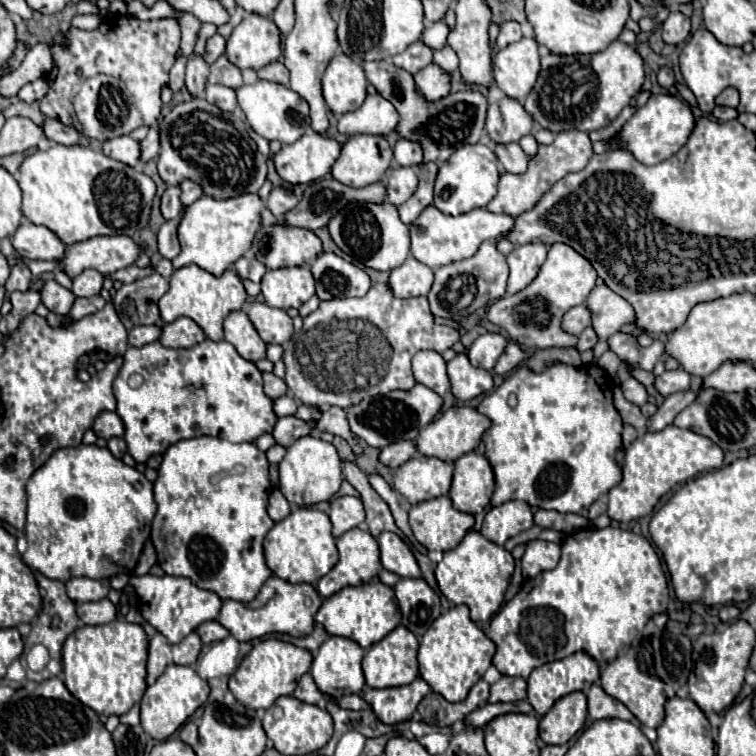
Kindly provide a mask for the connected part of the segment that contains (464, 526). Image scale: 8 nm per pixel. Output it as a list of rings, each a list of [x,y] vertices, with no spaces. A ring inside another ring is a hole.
[[[448,495],[412,505],[410,527],[420,545],[428,551],[454,549],[474,527],[474,517],[454,509]]]

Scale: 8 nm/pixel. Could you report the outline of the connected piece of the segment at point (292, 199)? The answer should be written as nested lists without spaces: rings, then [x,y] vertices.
[[[274,187],[270,191],[268,197],[268,209],[272,211],[274,217],[282,217],[286,211],[290,211],[292,207],[296,207],[298,199],[292,193],[292,189],[284,189],[284,187]]]

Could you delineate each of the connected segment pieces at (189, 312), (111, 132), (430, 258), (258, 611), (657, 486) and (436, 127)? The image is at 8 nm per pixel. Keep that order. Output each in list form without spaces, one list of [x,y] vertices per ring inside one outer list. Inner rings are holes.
[[[190,265],[172,273],[170,289],[162,295],[162,299],[158,301],[158,307],[160,307],[160,319],[164,323],[172,323],[178,317],[190,317],[204,329],[208,339],[222,341],[224,339],[222,323],[226,315],[234,309],[240,309],[244,301],[246,301],[246,291],[234,269],[224,271],[222,275],[216,277],[216,275],[210,275],[208,271],[202,271],[202,267],[198,265]]]
[[[132,15],[106,17],[100,23],[100,27],[94,31],[68,29],[64,35],[70,37],[68,47],[56,43],[50,45],[52,61],[54,61],[54,77],[50,79],[48,93],[38,101],[40,111],[46,117],[50,119],[56,117],[64,125],[72,123],[78,127],[80,123],[82,125],[78,129],[80,135],[88,139],[100,139],[100,141],[118,135],[128,135],[132,129],[140,125],[154,127],[158,123],[160,109],[162,109],[160,89],[168,83],[168,71],[174,65],[176,51],[180,47],[180,27],[176,19],[166,17],[154,21],[140,21]],[[86,57],[90,57],[92,61],[90,75],[86,73]],[[106,75],[118,77],[128,91],[110,91],[112,87],[110,79],[106,91]],[[72,91],[76,91],[74,99],[72,99]]]
[[[430,205],[426,207],[426,211],[422,211],[422,215],[418,215],[414,223],[410,223],[410,237],[412,237],[410,253],[420,263],[428,265],[430,269],[436,269],[436,267],[472,257],[478,251],[482,241],[500,239],[504,233],[512,229],[512,225],[514,225],[514,217],[496,215],[496,213],[490,213],[488,209],[474,209],[474,211],[468,211],[466,215],[452,217],[438,211],[434,205]]]
[[[276,575],[270,577],[264,587],[260,589],[258,597],[252,603],[242,601],[224,601],[218,623],[222,623],[238,641],[252,641],[270,633],[286,633],[290,637],[306,637],[314,629],[314,615],[322,605],[322,597],[318,595],[316,587],[310,583],[288,583],[278,579]]]
[[[666,425],[662,431],[642,433],[624,455],[624,479],[620,485],[608,491],[608,517],[620,523],[640,519],[648,515],[664,493],[668,493],[676,483],[694,477],[706,469],[722,467],[724,453],[704,435],[690,429],[680,429],[676,425]]]
[[[366,61],[364,65],[366,79],[376,87],[376,91],[388,99],[398,111],[398,127],[394,129],[402,139],[416,141],[424,149],[424,161],[444,163],[458,147],[468,143],[478,143],[484,131],[486,119],[486,97],[478,89],[462,89],[456,93],[448,93],[438,101],[426,101],[418,91],[414,77],[400,67],[394,67],[392,61]]]

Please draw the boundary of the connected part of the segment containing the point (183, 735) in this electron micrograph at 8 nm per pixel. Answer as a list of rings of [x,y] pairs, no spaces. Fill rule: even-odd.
[[[186,721],[184,723],[184,727],[180,729],[180,739],[184,741],[184,743],[188,743],[188,745],[196,745],[198,743],[198,727],[192,723],[192,721]]]

